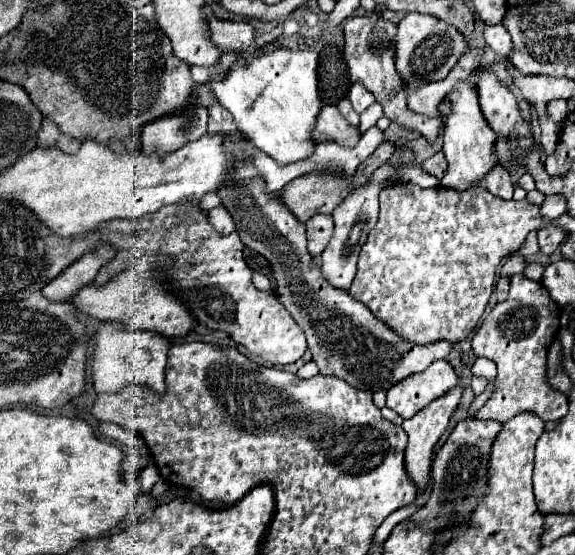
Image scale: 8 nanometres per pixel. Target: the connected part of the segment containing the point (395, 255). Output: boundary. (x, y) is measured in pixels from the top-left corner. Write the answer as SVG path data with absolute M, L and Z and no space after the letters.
M400 183L386 187L380 193L380 219L370 231L368 241L358 257L358 271L348 293L362 301L376 319L384 321L406 341L428 345L430 339L444 339L450 343L464 341L480 321L488 299L494 291L494 279L500 261L518 251L530 231L544 229L538 205L524 201L506 201L482 187L468 191L454 191L446 187L422 189L414 183Z

